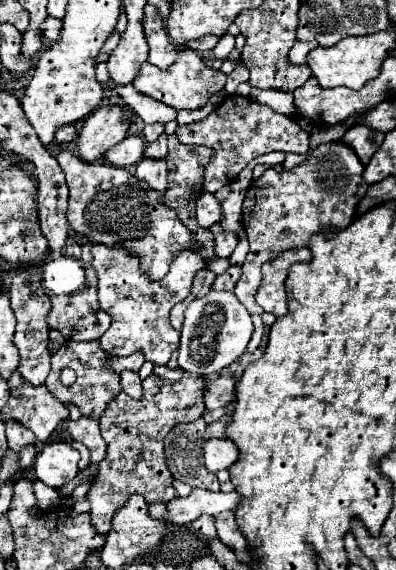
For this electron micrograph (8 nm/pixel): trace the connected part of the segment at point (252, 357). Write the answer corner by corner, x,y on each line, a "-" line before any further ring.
254,351
254,353
244,353
244,357
240,357
240,361
234,361
232,365
228,365
228,369
222,369
220,377
204,391
204,403
206,409
218,409
218,407
228,407
234,397
236,397
236,383
242,377
244,369
252,363
256,363
262,357
262,351

